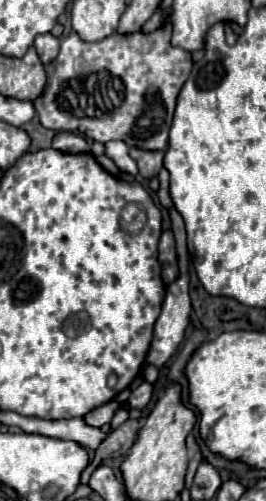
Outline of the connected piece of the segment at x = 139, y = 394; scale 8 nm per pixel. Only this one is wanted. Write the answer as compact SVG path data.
M141 382L137 388L131 390L131 396L129 396L129 402L127 402L129 408L137 408L137 410L145 408L151 400L151 394L153 394L153 386L149 382Z

